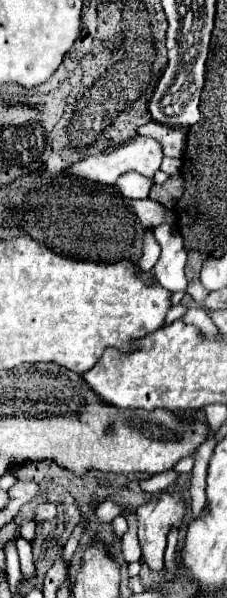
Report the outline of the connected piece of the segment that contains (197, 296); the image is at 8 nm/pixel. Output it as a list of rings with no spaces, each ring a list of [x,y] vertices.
[[[194,279],[192,283],[188,283],[188,287],[186,287],[186,293],[194,299],[194,301],[202,301],[206,295],[208,295],[208,291],[202,287],[202,283],[200,283],[200,279]]]

